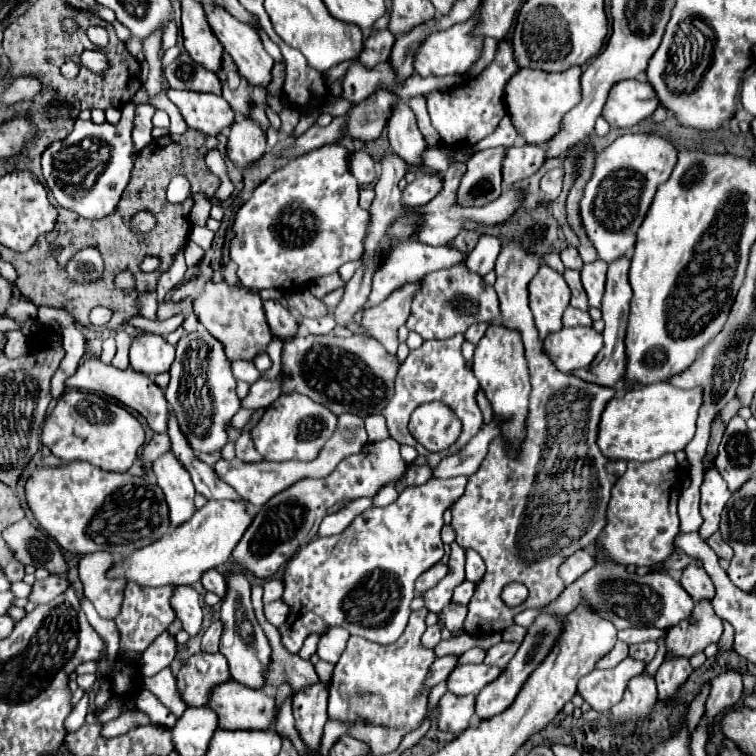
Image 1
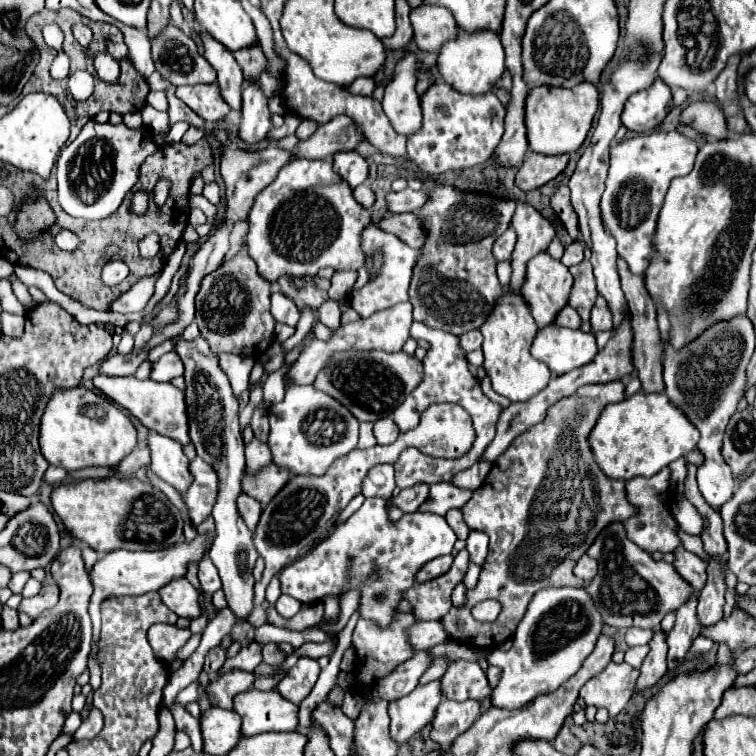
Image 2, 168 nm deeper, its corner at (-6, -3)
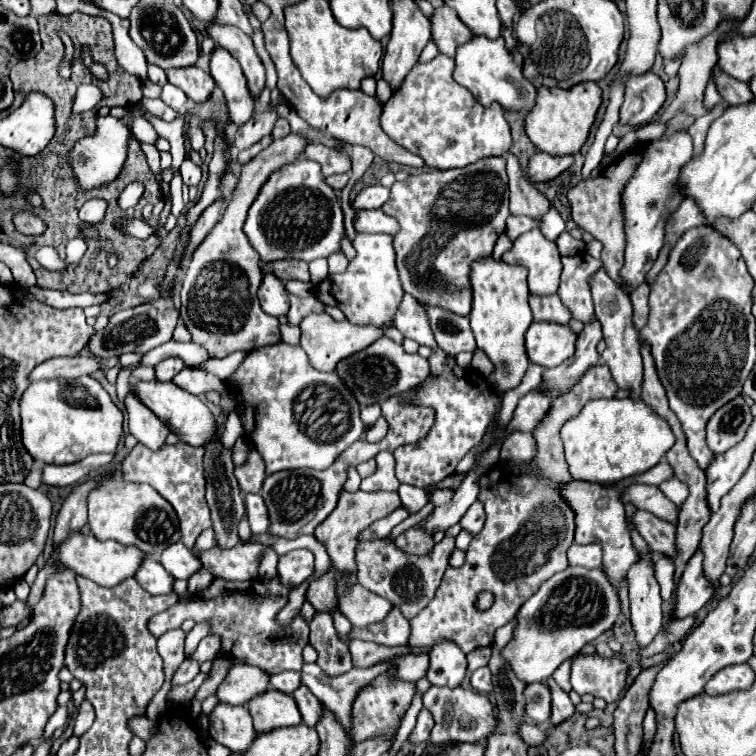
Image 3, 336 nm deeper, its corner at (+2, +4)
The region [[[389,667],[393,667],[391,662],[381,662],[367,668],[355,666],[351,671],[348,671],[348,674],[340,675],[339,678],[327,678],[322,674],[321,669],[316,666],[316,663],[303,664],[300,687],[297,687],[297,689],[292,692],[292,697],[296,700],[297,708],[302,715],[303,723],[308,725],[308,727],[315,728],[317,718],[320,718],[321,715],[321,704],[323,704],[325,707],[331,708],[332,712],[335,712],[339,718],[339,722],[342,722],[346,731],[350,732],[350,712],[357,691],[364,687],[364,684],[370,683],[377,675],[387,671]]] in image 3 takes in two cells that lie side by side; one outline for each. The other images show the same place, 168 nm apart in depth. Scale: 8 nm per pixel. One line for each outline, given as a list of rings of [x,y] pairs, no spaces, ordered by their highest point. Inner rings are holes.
[[[381,662],[367,668],[355,666],[348,674],[340,675],[339,678],[327,678],[316,663],[305,663],[301,670],[301,685],[308,687],[321,704],[331,708],[346,731],[350,732],[350,712],[357,691],[389,667],[393,667],[391,662]]]
[[[301,684],[292,692],[292,697],[296,700],[303,723],[308,727],[315,728],[317,718],[320,718],[321,715],[321,701],[312,694],[312,691],[308,690],[308,687]]]

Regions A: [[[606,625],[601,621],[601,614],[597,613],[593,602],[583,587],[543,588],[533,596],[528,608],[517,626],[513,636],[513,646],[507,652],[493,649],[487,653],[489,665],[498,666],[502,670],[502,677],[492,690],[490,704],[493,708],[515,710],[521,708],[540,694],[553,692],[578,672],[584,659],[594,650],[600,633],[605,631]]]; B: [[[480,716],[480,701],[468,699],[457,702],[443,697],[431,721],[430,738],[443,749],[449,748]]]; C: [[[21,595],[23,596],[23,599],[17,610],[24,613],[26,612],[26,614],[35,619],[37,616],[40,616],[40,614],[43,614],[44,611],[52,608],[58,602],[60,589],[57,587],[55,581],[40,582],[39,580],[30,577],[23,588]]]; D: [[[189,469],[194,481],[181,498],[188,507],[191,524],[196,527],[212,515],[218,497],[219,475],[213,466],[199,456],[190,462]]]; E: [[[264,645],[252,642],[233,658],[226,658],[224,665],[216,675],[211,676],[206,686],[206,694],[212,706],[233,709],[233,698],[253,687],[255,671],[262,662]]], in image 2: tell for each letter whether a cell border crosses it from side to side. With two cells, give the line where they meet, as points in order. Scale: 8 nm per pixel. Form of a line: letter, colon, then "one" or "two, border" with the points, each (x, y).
A: one
B: one
C: two, border (44, 582), (38, 593), (23, 598)
D: one
E: two, border (254, 674), (250, 671), (234, 667), (224, 673), (213, 676)

